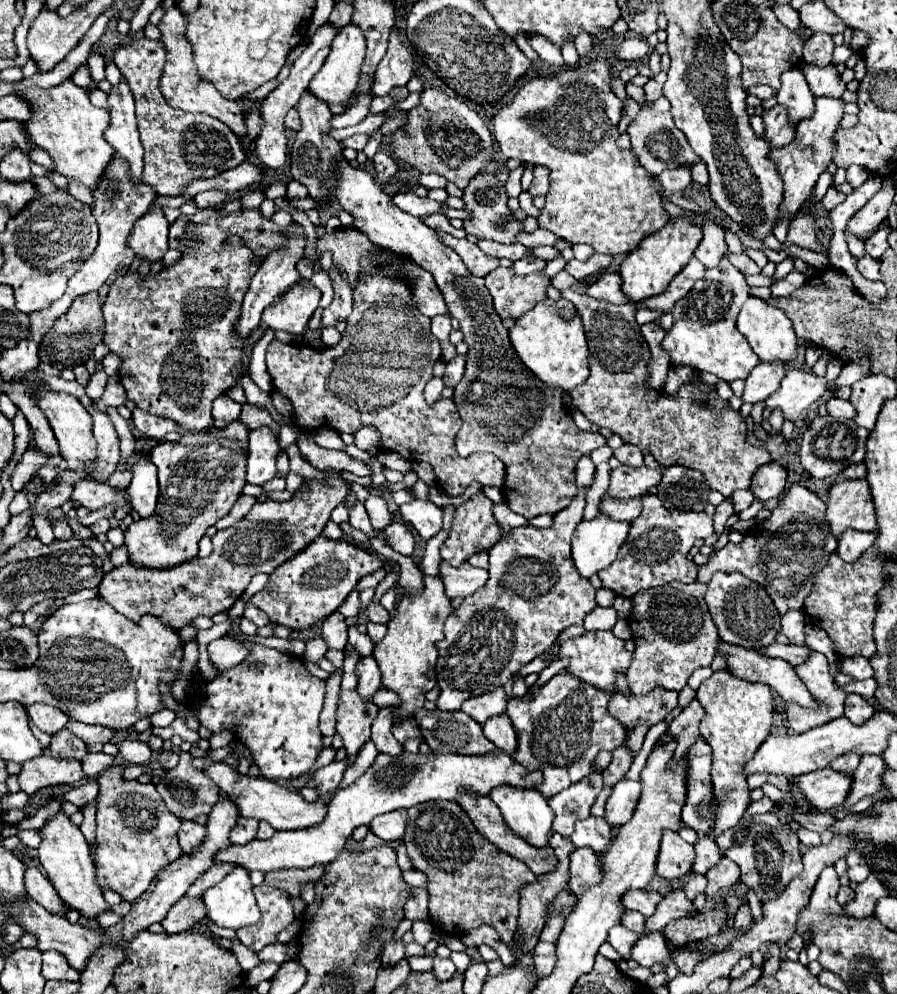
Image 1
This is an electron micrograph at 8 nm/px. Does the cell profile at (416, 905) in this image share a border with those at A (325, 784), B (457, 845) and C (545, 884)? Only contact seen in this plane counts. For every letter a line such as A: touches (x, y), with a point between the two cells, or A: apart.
A: apart
B: touches (427, 903)
C: apart

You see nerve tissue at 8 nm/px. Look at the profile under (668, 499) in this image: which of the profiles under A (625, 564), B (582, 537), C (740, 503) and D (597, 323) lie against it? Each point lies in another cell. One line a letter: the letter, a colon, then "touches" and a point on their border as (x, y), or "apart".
A: touches (673, 509)
B: apart
C: apart
D: touches (694, 469)

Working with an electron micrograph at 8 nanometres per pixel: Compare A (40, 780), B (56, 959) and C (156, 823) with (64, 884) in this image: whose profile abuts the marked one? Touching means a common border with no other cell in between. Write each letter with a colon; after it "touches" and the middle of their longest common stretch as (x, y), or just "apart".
A: apart
B: apart
C: touches (95, 874)

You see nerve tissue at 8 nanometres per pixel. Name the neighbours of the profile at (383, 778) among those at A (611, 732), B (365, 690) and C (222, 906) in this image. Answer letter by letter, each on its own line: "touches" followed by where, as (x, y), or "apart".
A: touches (524, 770)
B: apart
C: touches (242, 867)

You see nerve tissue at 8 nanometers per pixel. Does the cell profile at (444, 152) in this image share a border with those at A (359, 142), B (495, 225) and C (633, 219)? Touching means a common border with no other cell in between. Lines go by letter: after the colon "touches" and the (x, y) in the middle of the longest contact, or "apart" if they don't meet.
A: apart
B: touches (473, 177)
C: touches (492, 131)

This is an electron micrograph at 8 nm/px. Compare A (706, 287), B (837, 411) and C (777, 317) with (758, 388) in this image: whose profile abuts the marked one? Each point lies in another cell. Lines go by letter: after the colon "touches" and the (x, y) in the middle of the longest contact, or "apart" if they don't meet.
A: touches (751, 369)
B: apart
C: touches (773, 362)

